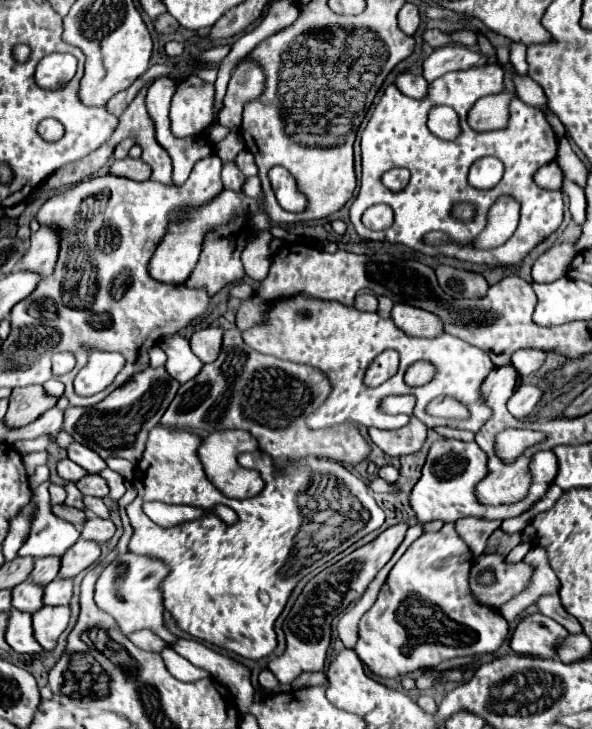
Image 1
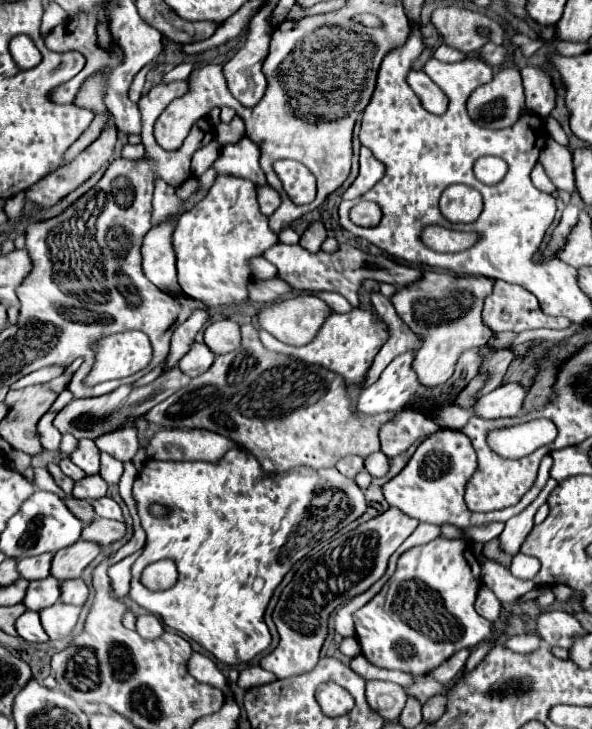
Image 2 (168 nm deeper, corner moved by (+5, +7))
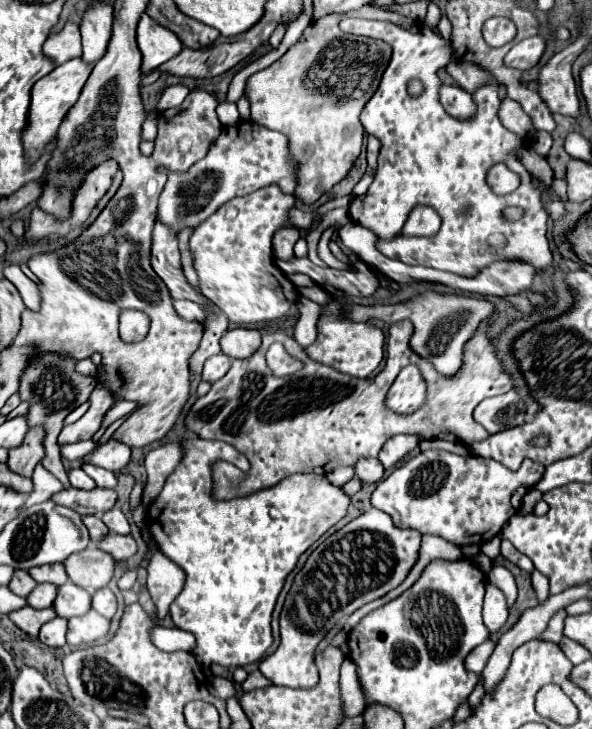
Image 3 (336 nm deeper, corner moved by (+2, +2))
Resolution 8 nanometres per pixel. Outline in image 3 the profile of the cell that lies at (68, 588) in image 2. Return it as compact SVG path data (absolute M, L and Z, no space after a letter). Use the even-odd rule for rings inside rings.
M102 588L92 596L92 610L100 612L102 616L112 618L116 614L116 608L118 608L118 602L110 588Z

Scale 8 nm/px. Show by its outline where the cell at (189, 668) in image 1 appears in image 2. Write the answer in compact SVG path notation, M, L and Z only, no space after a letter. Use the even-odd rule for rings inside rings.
M193 653L193 657L189 659L189 673L201 683L209 683L209 685L221 689L225 693L225 697L231 697L227 679L223 677L223 673L217 669L217 665L207 655Z

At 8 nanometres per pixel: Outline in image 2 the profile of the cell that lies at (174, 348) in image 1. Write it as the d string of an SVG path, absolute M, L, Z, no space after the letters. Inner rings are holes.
M191 343L191 349L179 359L177 367L189 377L197 377L199 373L205 373L209 369L213 359L215 355L203 343Z

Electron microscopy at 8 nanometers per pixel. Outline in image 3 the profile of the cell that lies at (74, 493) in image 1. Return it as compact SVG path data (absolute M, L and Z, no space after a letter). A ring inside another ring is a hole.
M36 352L34 358L28 360L28 366L24 368L24 374L20 376L20 388L18 394L22 398L22 402L30 404L28 410L28 424L30 426L42 426L44 428L44 460L42 464L64 484L64 488L70 486L68 482L68 474L64 470L62 464L62 454L60 448L56 446L58 434L64 428L64 418L78 408L80 404L88 402L96 380L92 376L84 376L80 372L74 370L76 368L76 358L68 356L68 354L58 354L58 352Z

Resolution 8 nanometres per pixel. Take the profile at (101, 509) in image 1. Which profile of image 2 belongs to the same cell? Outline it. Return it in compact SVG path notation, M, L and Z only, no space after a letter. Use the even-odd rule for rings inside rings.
M101 497L101 499L93 499L91 501L95 513L99 517L105 517L105 519L117 519L117 521L123 521L123 515L121 515L121 507L109 499L109 497Z

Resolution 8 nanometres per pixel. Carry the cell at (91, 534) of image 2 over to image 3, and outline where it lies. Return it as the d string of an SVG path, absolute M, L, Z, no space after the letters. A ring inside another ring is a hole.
M112 532L104 540L100 540L98 548L112 554L116 560L128 560L130 556L136 554L138 544L136 544L136 540L132 536L120 536L120 534Z

